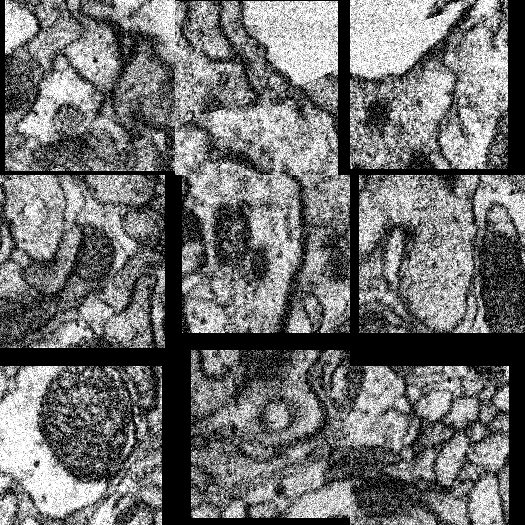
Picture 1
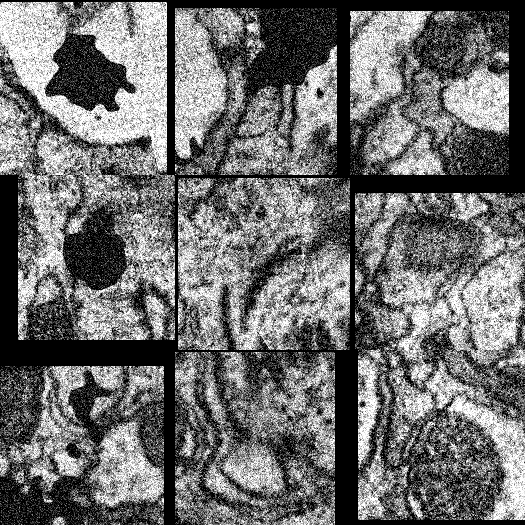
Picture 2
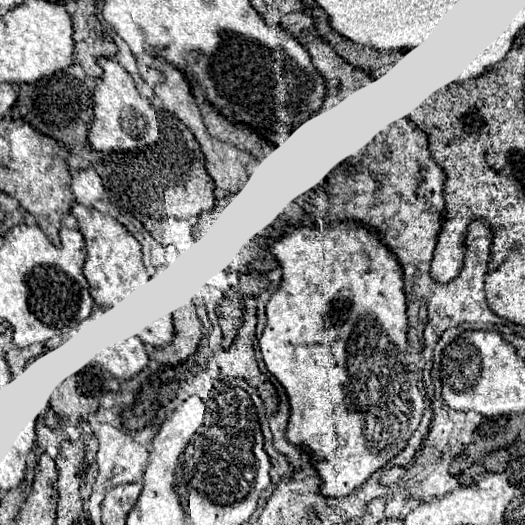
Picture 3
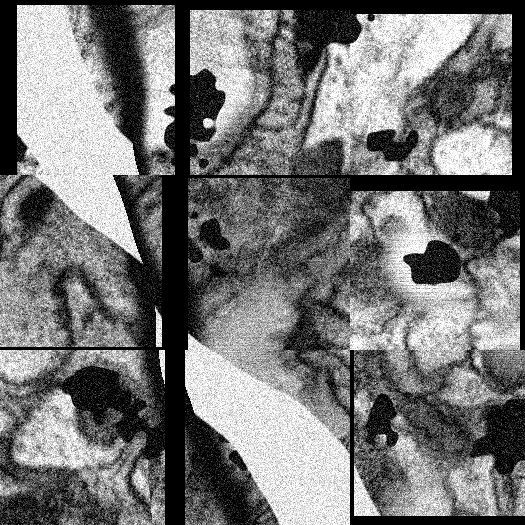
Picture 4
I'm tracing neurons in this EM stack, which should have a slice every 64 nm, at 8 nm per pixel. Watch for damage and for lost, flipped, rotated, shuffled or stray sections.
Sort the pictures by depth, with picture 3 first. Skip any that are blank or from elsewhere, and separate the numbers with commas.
3, 4, 2, 1

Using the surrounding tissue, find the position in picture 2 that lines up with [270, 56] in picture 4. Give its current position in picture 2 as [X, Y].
[244, 56]

